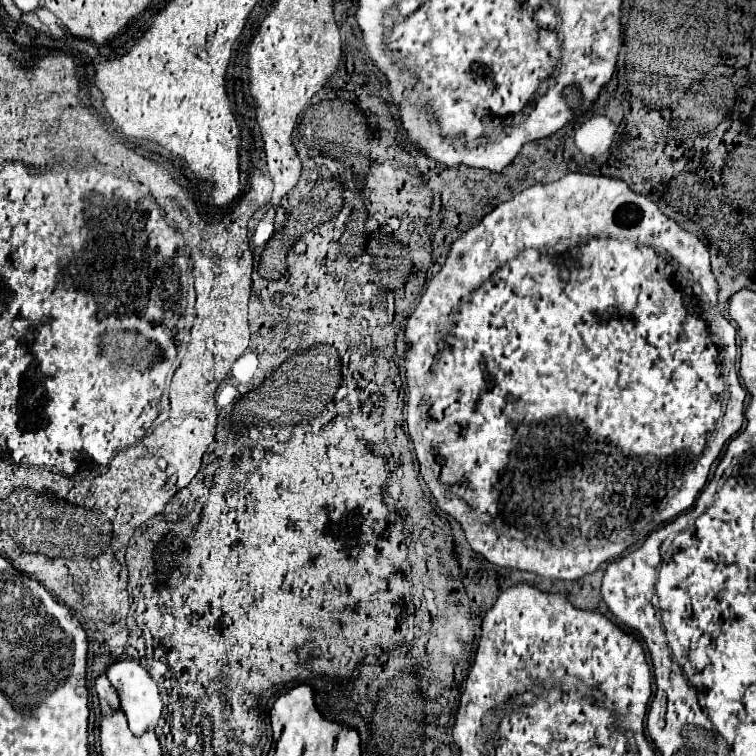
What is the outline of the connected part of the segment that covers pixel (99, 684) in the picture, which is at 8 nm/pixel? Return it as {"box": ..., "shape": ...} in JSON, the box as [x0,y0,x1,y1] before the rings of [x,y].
{"box":[94,675,120,709],"shape":[[[98,675],[98,677],[96,677],[94,687],[96,687],[98,697],[100,697],[100,699],[106,699],[106,703],[108,703],[108,707],[110,707],[110,709],[118,709],[118,707],[120,707],[118,693],[116,693],[116,689],[112,687],[112,683],[108,681],[108,677],[106,677],[106,675]]]}

